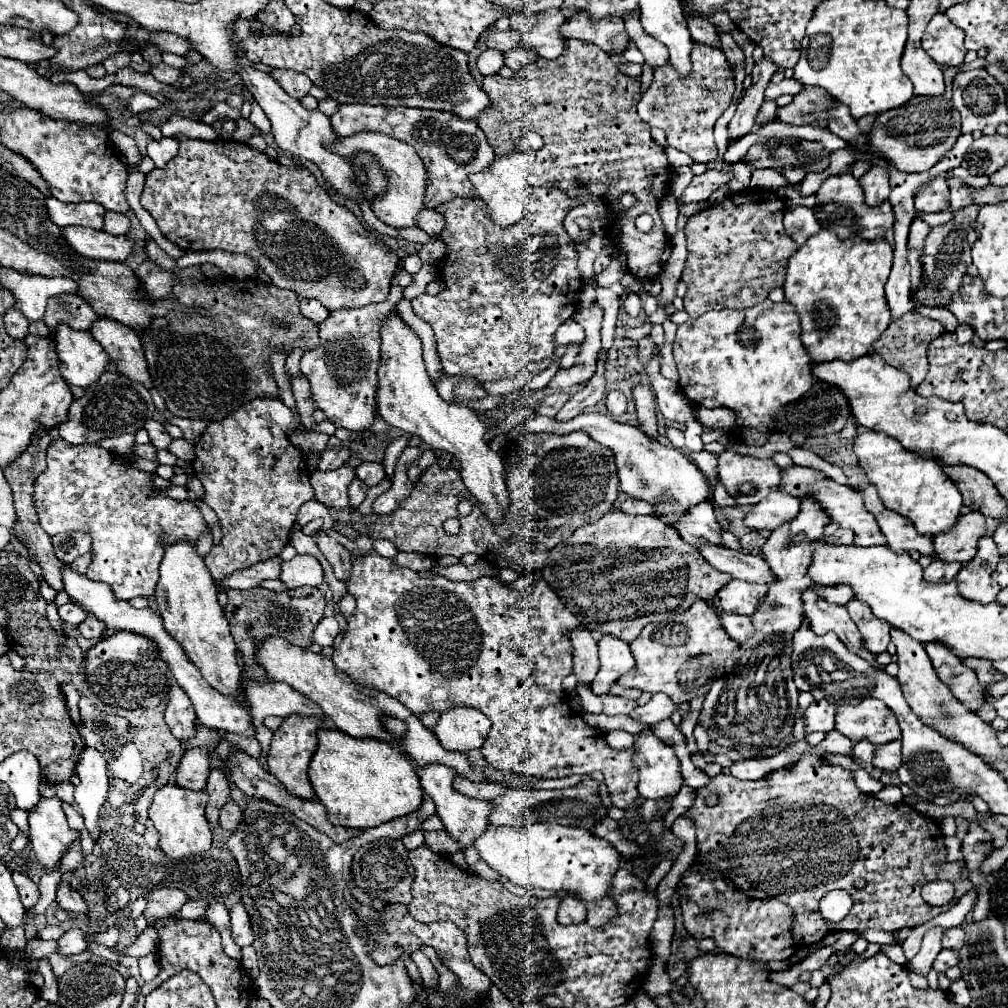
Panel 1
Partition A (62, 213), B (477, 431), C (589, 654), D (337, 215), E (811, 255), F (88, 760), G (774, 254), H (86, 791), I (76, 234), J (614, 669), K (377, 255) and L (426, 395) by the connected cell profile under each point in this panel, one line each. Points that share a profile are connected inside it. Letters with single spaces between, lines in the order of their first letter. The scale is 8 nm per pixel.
A
B L
C
D K
E
F H
G
I
J

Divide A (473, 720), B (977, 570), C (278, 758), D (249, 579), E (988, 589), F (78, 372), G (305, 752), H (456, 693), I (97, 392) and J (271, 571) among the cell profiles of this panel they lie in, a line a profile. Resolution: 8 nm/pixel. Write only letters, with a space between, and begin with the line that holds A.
A
B E
C G
D J
F
H
I

